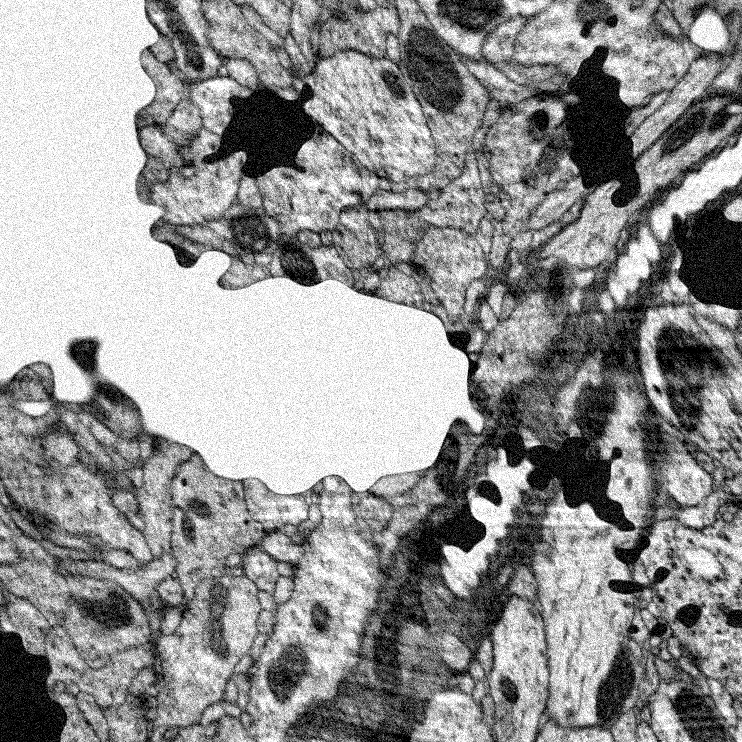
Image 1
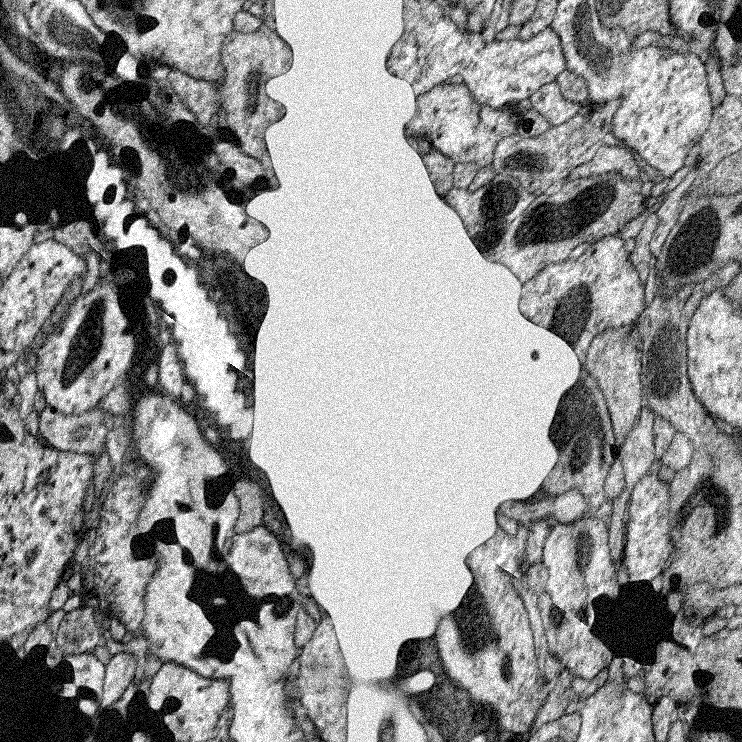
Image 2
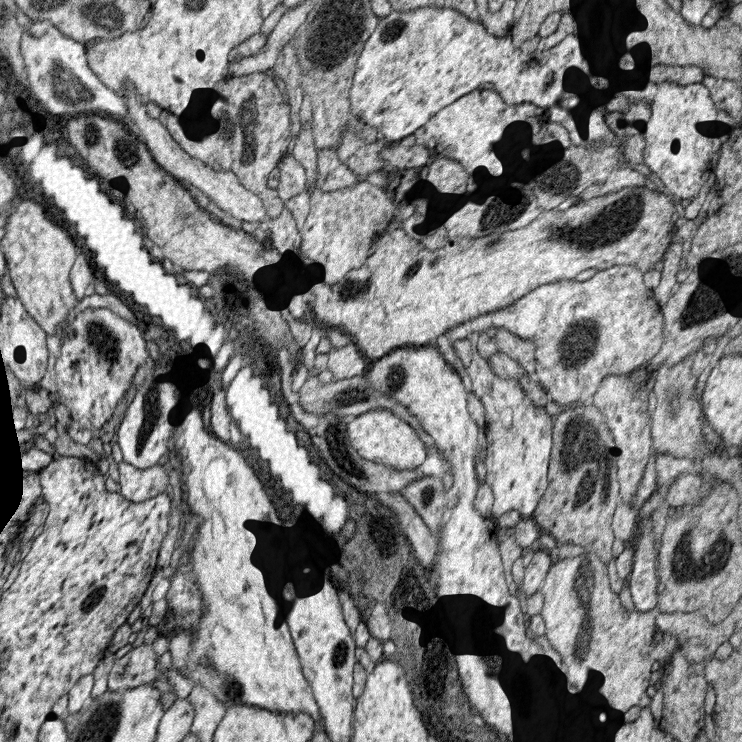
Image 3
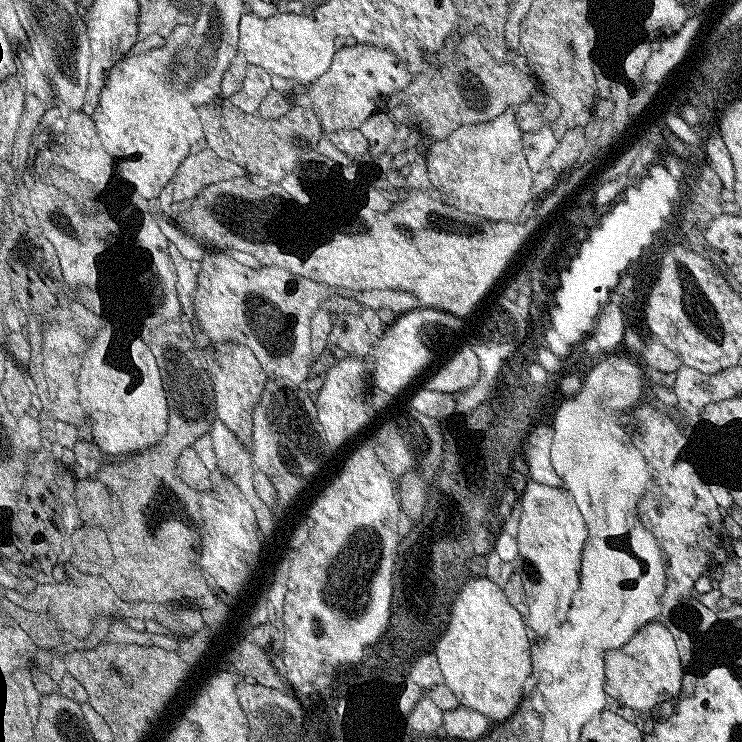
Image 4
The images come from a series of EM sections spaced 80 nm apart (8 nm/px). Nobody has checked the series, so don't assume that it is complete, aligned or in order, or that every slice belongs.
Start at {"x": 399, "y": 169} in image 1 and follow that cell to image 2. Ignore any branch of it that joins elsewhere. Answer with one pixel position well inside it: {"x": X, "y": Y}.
{"x": 406, "y": 44}

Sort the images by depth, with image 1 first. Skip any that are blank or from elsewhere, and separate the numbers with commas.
1, 3, 2, 4

